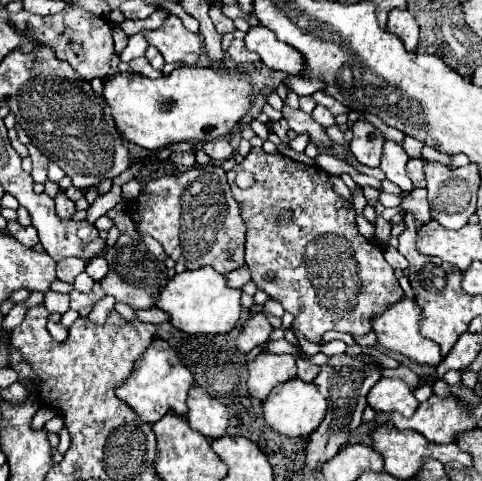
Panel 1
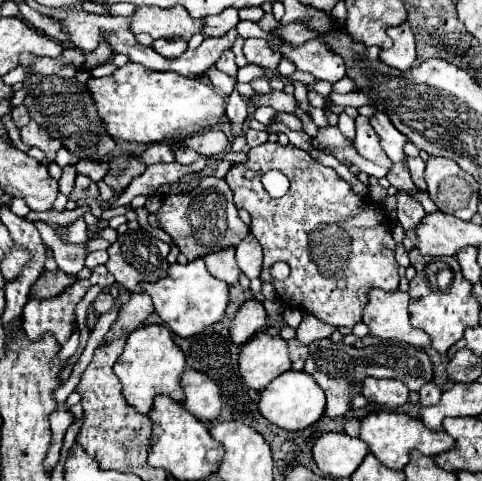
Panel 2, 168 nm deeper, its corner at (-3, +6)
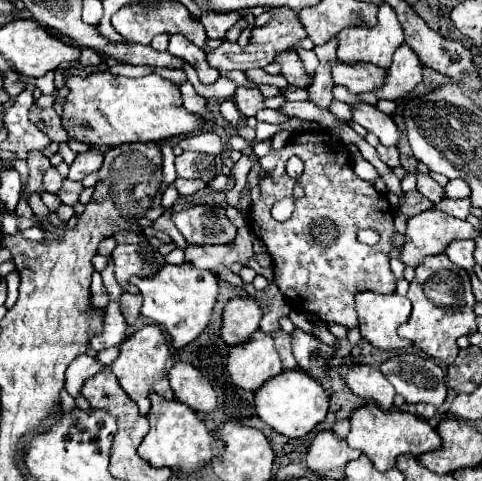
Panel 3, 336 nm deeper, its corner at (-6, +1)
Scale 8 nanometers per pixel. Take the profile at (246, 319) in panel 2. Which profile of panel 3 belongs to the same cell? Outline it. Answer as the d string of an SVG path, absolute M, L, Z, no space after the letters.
M234 297L224 305L220 337L226 345L236 345L248 339L260 327L262 311L252 297Z

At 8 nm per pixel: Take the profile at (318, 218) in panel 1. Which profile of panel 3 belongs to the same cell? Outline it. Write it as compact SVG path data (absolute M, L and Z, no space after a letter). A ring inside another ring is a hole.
M298 131L282 149L260 157L260 165L270 177L260 181L260 199L254 201L248 211L248 223L272 255L276 285L288 297L290 307L344 327L356 327L356 291L396 291L396 277L390 271L388 257L396 229L388 197L378 193L372 181L360 179L350 161L348 147L344 147L336 135L328 131ZM292 155L304 163L304 171L298 179L286 173L286 161ZM296 183L302 185L304 195L294 201L292 217L286 223L278 223L272 219L270 209L276 201L292 197ZM360 229L378 231L380 243L374 247L358 243L356 233Z

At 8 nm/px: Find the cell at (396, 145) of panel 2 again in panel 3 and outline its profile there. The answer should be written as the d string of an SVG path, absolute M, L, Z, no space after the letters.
M336 85L332 93L334 93L334 99L350 105L352 121L360 123L370 133L374 133L382 145L390 147L390 145L398 143L398 127L386 113L382 113L380 109L376 109L368 103L362 103L358 95L352 95L348 89L344 89L340 85Z

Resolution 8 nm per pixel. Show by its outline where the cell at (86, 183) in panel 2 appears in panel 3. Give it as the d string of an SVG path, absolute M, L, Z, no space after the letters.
M64 179L60 192L58 196L62 203L66 205L74 205L80 197L80 191L82 191L82 185L80 182L70 181L69 179Z

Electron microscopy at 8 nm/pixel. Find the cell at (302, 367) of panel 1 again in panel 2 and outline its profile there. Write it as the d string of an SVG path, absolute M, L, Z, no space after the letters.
M293 338L293 340L289 340L287 344L289 344L289 354L291 354L293 370L301 372L301 370L303 370L303 366L305 366L305 360L309 358L309 350L307 350L307 346L299 344L295 338Z

